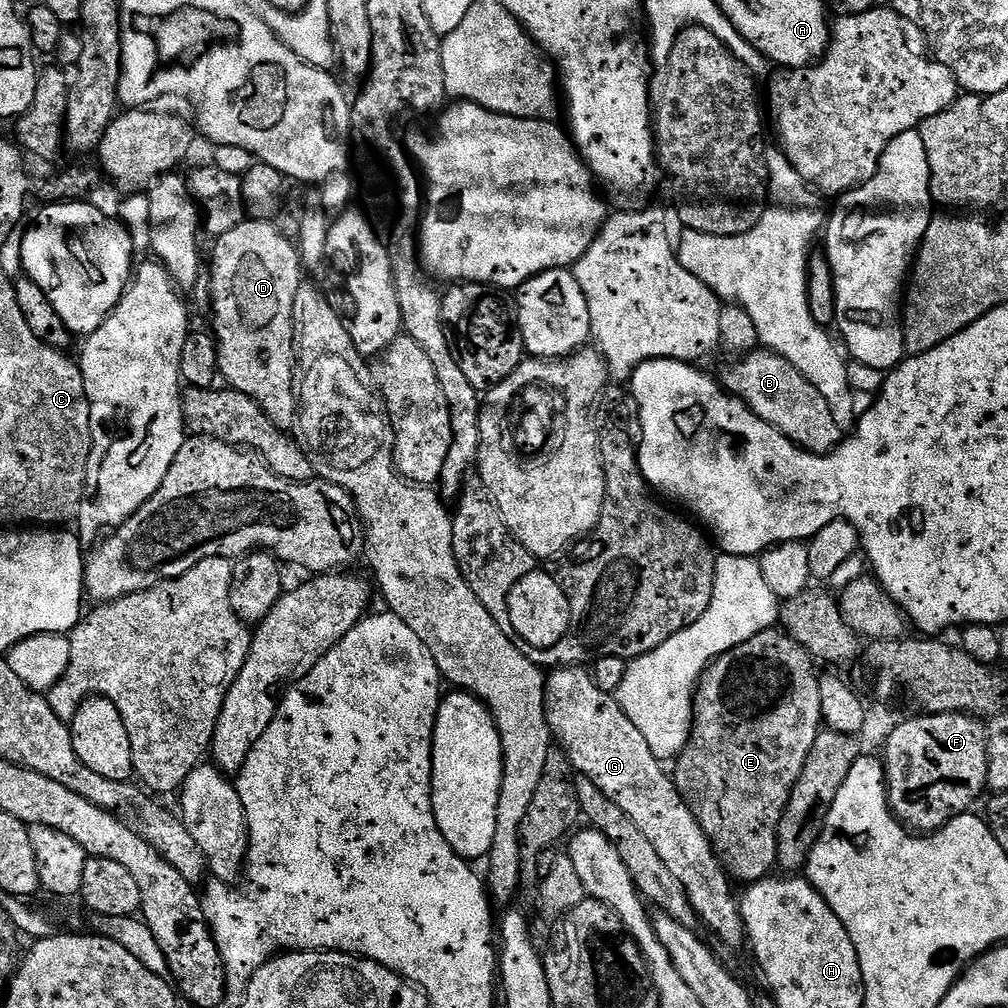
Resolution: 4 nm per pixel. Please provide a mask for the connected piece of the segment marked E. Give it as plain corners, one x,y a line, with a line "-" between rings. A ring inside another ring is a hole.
773,626
754,634
746,642
734,646
726,654
716,657
709,664
708,669
700,675
700,683
696,686
696,694
692,697
692,729
688,735
686,746
674,761
674,779
676,789
680,797
690,806
690,814
698,818
698,826
706,834
706,838
712,844
716,852
716,859
724,865
724,871
733,881
747,886
763,880
769,875
771,868
777,867
776,855
778,854
778,826
782,822
782,814
790,802
790,794
802,774
802,766
806,766
806,758
814,746
814,738
822,731
822,694
820,693
820,676
816,672
817,665
812,656
794,638
790,638
787,632

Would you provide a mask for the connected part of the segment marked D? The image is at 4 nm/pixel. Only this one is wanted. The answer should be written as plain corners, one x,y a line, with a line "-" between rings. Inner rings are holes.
245,218
230,234
222,234
212,252
212,276
210,275
210,300
216,304
216,349
220,363
220,376
227,387
246,394
258,402
258,406
286,433
298,424
296,403
296,358
292,354
292,319
294,318
294,294
302,283
302,265
297,245
278,234
275,223
267,220

